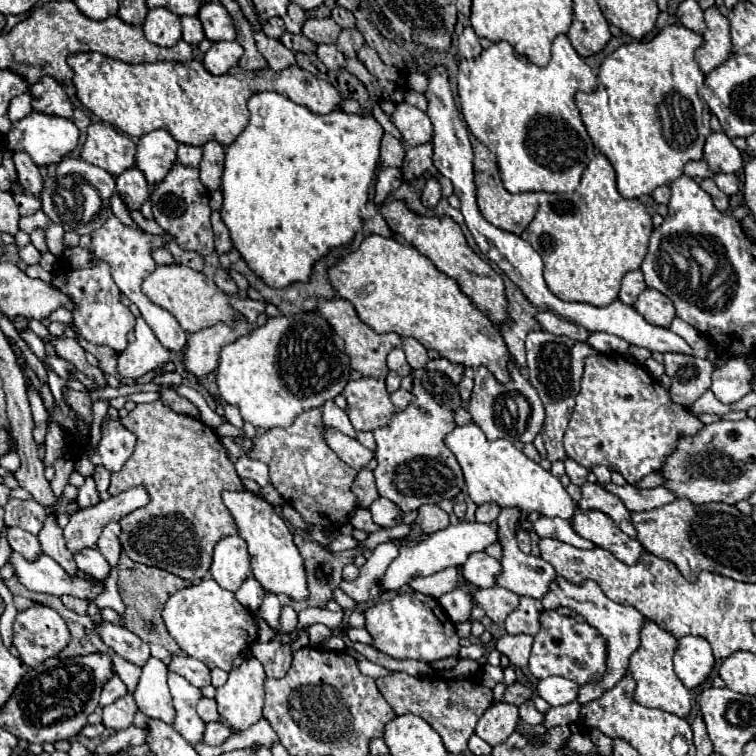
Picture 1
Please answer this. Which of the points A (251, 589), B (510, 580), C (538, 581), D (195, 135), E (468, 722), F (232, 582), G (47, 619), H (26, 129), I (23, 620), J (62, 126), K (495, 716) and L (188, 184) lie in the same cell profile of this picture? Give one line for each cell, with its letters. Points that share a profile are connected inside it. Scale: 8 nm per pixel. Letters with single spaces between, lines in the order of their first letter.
A
B C
D
E
F
G I
H J
K
L

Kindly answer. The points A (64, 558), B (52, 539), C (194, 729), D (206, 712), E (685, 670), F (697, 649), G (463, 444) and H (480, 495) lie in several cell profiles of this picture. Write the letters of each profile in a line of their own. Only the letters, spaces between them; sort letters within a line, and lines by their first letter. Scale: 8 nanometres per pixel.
A B
C
D
E F
G H

